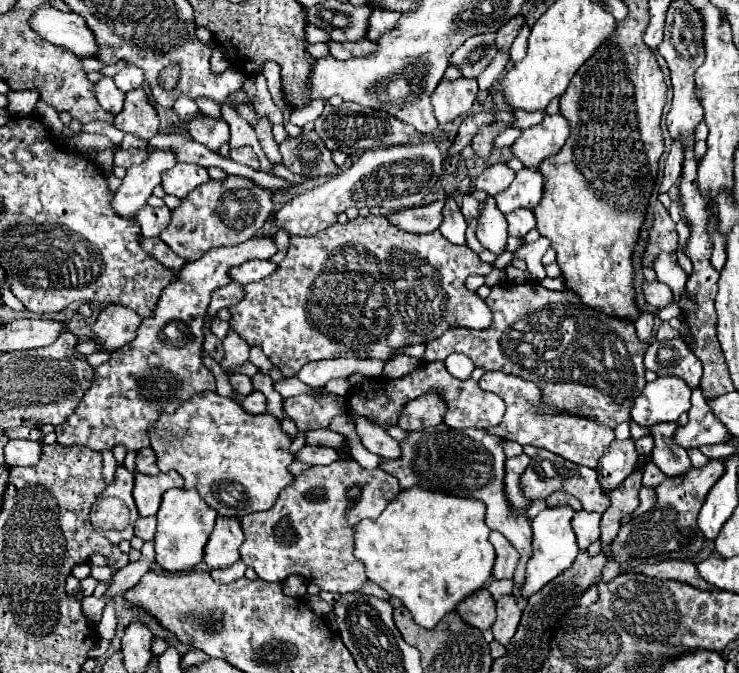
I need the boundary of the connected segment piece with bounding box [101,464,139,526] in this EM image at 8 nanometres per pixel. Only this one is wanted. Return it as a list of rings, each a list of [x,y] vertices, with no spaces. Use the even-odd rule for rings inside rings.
[[[121,464],[121,466],[117,466],[117,470],[115,470],[115,480],[113,480],[113,484],[109,484],[109,486],[105,488],[105,492],[101,494],[103,498],[105,498],[105,496],[117,496],[117,498],[121,498],[121,500],[129,506],[129,510],[131,510],[129,526],[139,518],[139,516],[137,516],[137,508],[135,508],[135,504],[133,504],[133,496],[131,496],[133,480],[135,480],[135,476]]]

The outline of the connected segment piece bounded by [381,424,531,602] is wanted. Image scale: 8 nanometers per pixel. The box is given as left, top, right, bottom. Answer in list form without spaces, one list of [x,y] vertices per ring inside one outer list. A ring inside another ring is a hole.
[[[437,424],[433,428],[425,428],[425,432],[409,432],[409,438],[401,442],[403,456],[397,460],[381,460],[381,470],[395,476],[403,490],[419,484],[423,488],[445,492],[453,496],[469,496],[479,498],[487,506],[487,526],[491,530],[503,532],[505,538],[517,548],[521,554],[515,574],[513,574],[513,598],[523,602],[521,588],[525,584],[525,564],[531,558],[531,524],[529,518],[513,516],[509,502],[505,500],[503,492],[503,442],[499,436],[489,436],[485,430],[479,428],[449,428],[445,424]]]

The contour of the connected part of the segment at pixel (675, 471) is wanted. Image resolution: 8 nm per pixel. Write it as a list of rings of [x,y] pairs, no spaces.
[[[659,424],[653,428],[654,448],[651,452],[651,460],[655,466],[667,474],[667,476],[679,476],[681,472],[687,472],[691,468],[689,456],[685,448],[673,442],[673,434],[677,430],[677,424]]]

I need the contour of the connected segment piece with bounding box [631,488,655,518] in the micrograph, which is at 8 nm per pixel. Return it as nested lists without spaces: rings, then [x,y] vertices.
[[[641,488],[641,492],[639,492],[639,506],[631,514],[631,518],[637,518],[637,516],[649,512],[653,506],[655,506],[655,490],[653,488]]]

